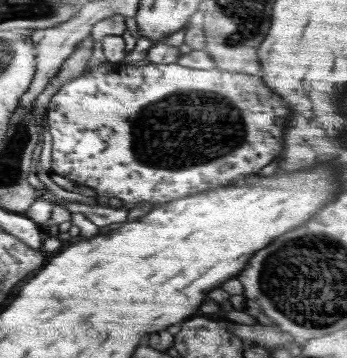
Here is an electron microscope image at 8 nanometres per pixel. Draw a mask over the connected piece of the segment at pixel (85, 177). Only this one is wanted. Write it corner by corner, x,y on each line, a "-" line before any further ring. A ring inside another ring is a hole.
107,61
90,73
68,81
66,89
63,86
52,97
45,113
45,125
53,139
52,173
94,189
98,197
118,198
130,211
138,203
148,201
156,207
256,175
280,155
280,133
286,127
286,117
286,103
274,95
260,77
239,72
221,73
217,68
189,69
178,63
134,67

